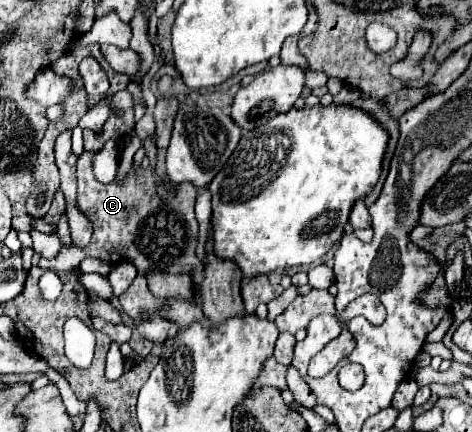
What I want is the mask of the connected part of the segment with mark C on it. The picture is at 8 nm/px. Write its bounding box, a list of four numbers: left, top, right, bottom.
[39,149,203,279]

